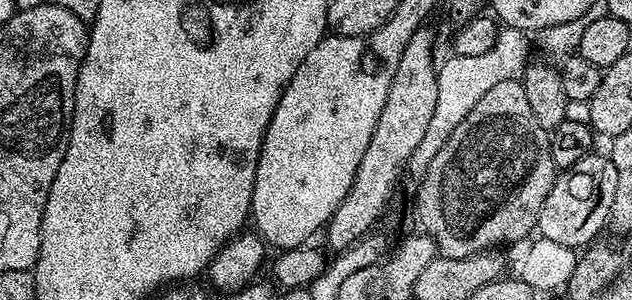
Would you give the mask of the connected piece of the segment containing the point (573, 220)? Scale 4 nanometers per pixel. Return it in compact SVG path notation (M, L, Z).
M591 152L584 155L580 160L576 160L576 164L572 164L555 177L552 188L544 200L544 208L540 208L536 230L541 237L557 240L559 244L565 246L582 248L593 243L601 235L598 233L601 232L602 225L607 225L612 200L616 196L616 164L605 153L598 153Z

